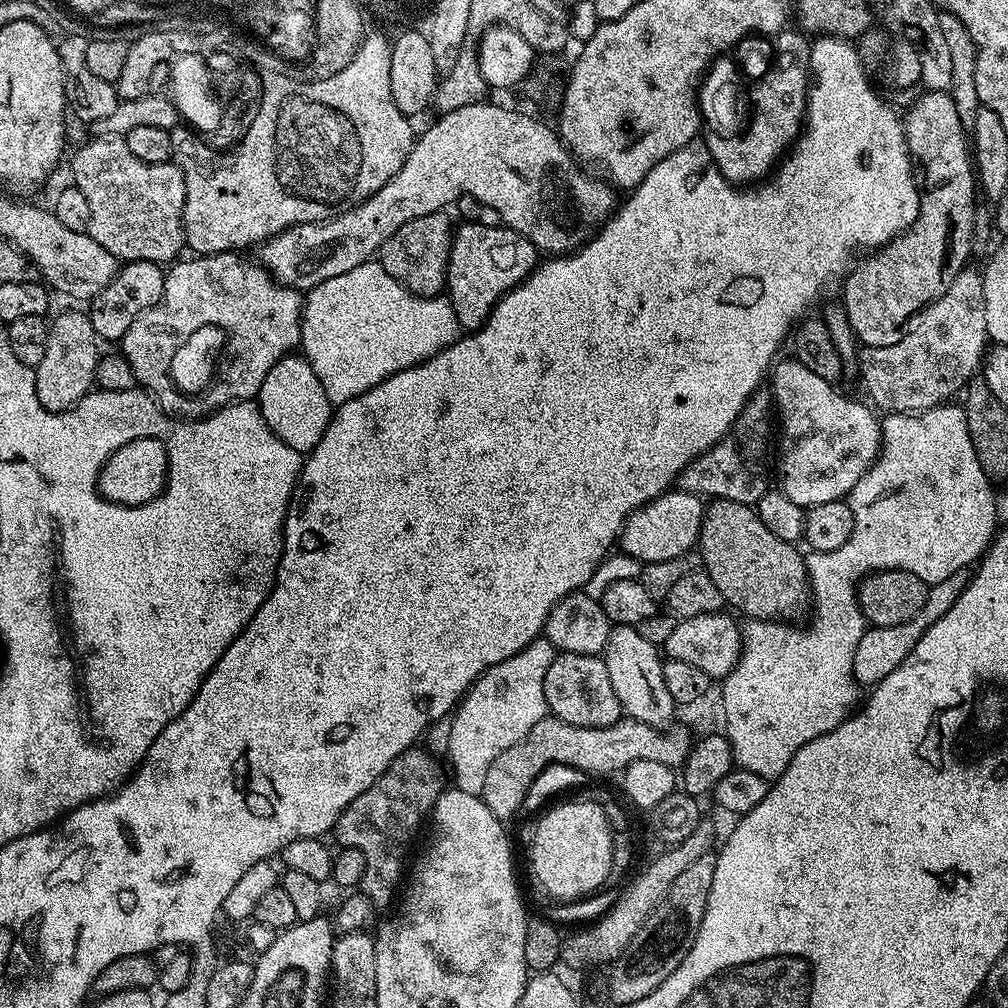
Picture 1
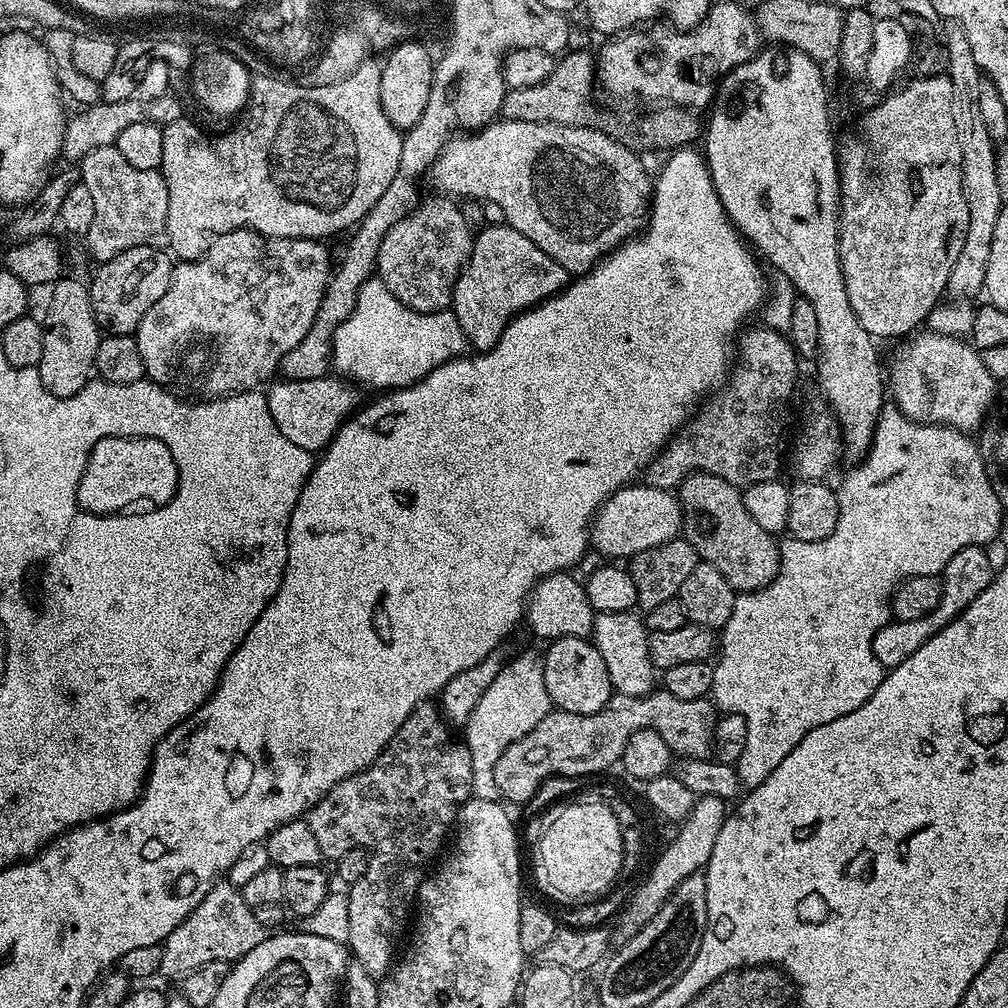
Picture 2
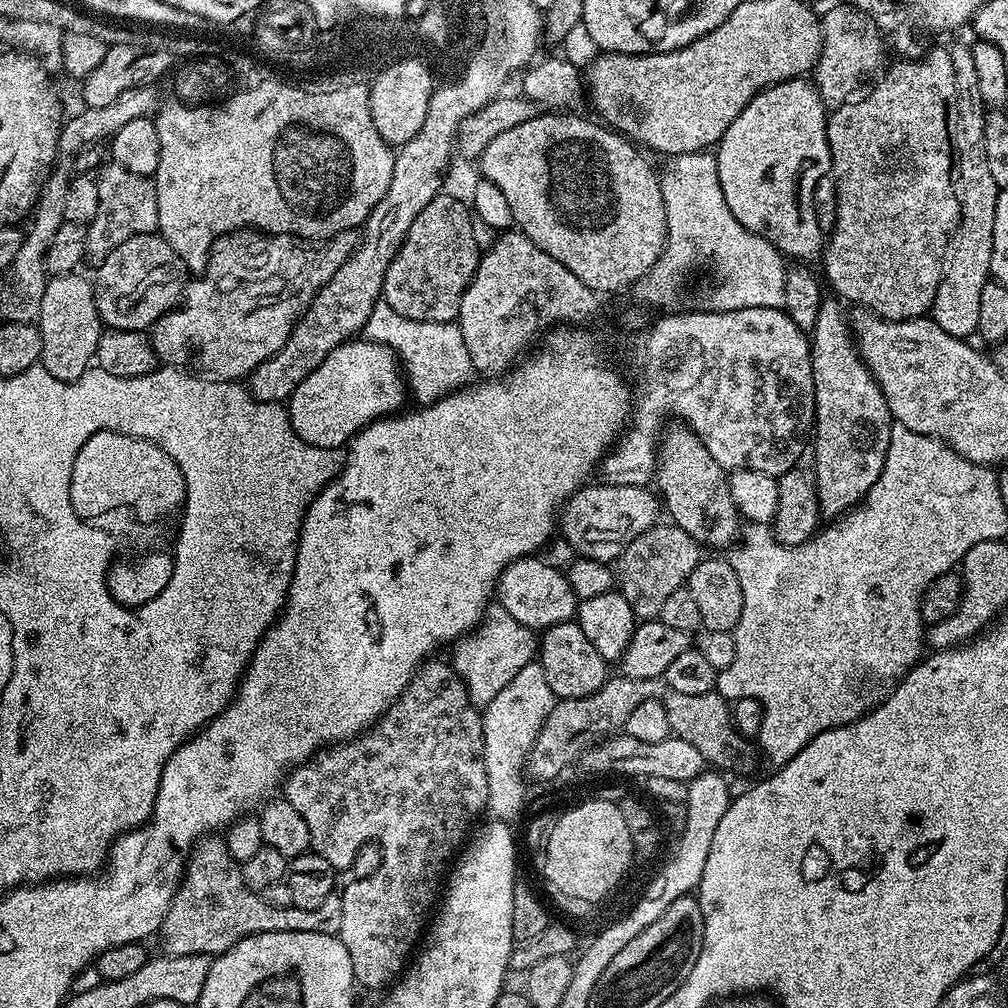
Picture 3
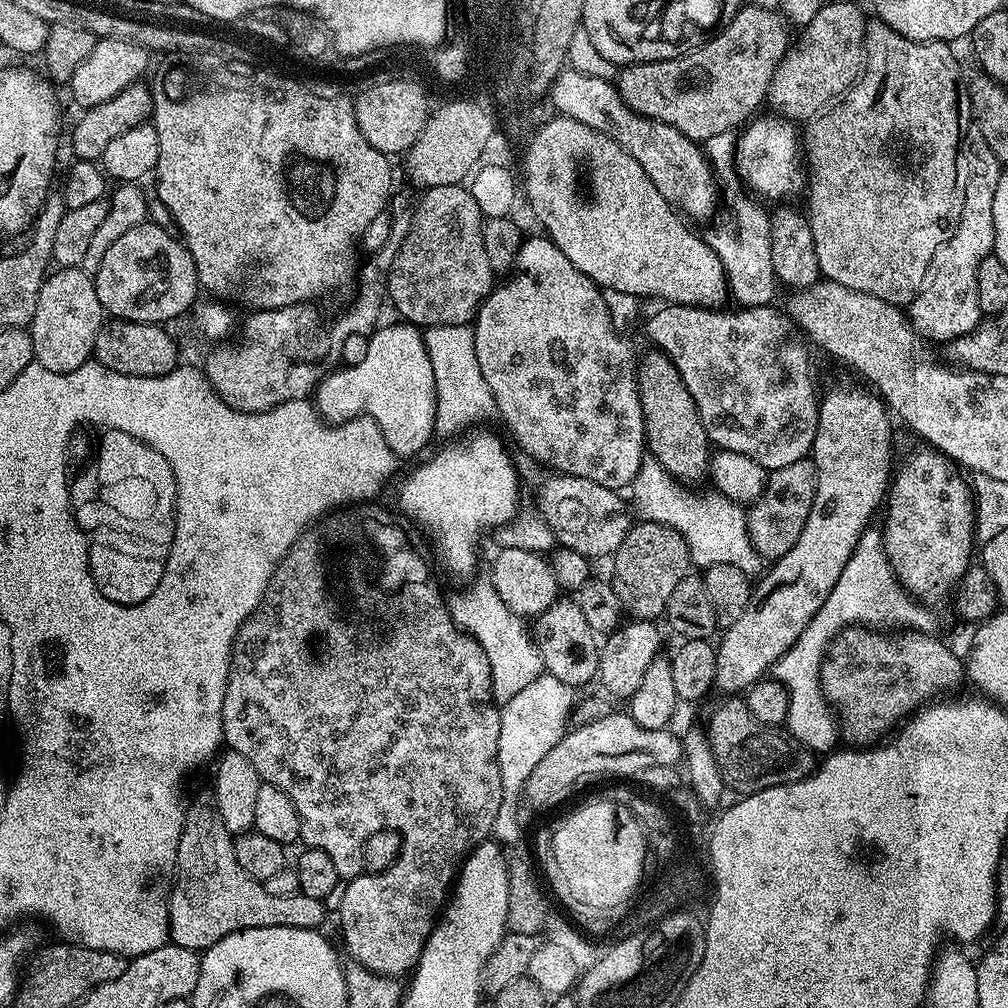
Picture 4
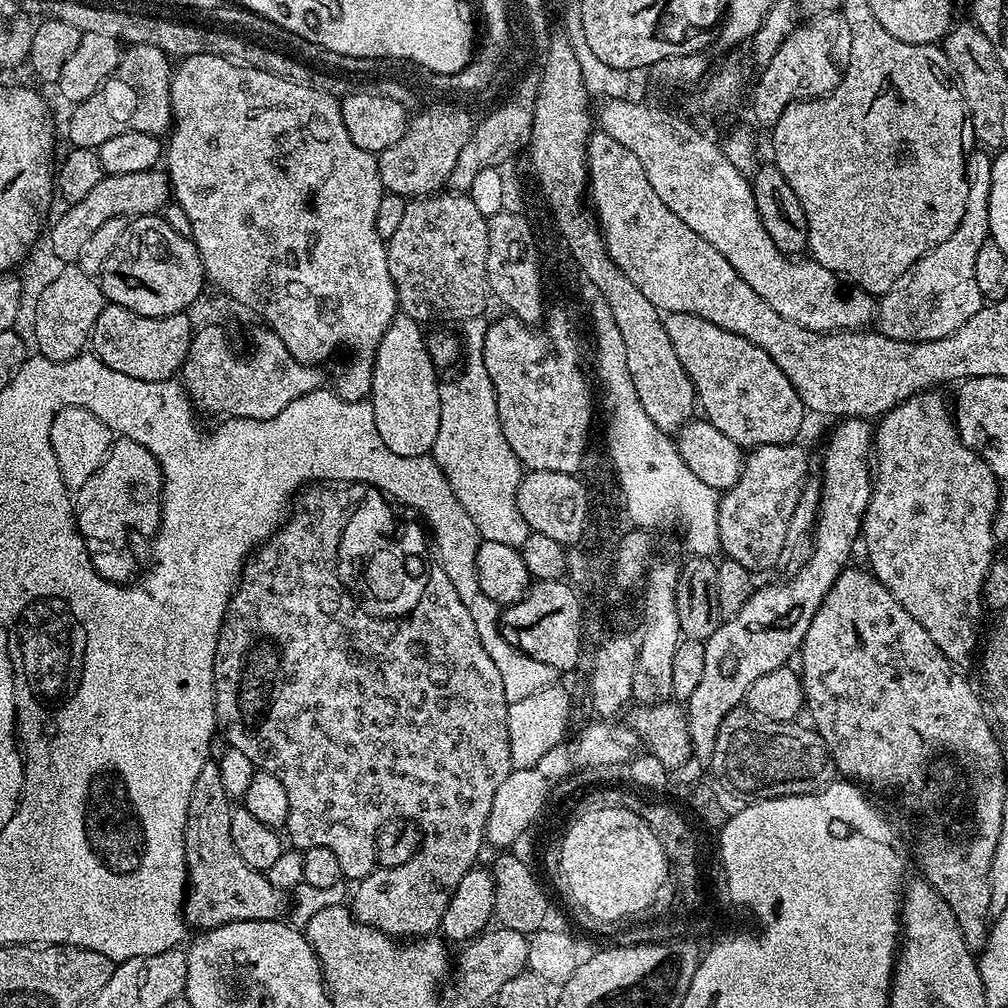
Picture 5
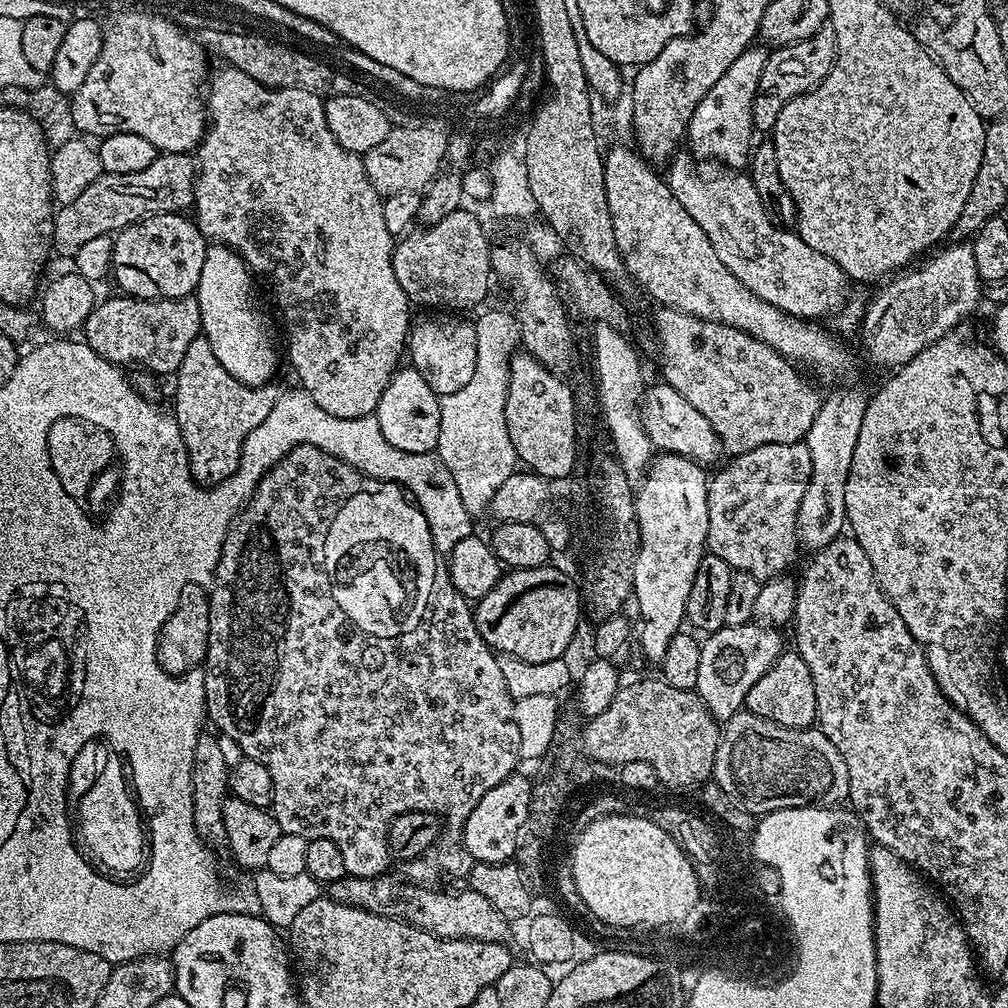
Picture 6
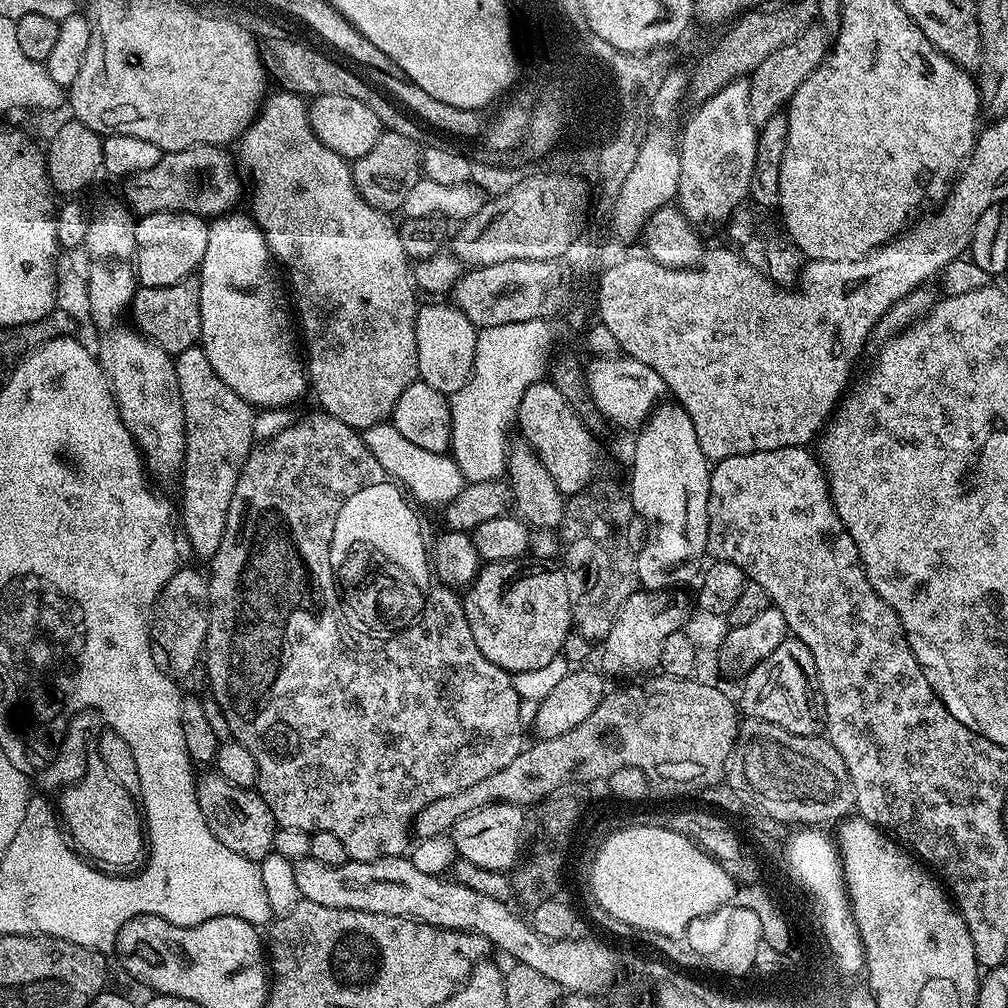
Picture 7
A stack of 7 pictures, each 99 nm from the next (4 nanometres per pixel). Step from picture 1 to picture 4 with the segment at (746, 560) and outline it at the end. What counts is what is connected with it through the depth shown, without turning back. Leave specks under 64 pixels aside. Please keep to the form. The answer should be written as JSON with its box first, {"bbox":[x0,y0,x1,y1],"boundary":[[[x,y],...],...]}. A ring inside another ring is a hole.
{"bbox":[636,350,709,486],"boundary":[[[659,350],[651,351],[639,357],[636,370],[647,451],[651,459],[657,460],[681,485],[696,486],[692,484],[708,476],[709,438],[702,426],[698,406],[672,360]]]}

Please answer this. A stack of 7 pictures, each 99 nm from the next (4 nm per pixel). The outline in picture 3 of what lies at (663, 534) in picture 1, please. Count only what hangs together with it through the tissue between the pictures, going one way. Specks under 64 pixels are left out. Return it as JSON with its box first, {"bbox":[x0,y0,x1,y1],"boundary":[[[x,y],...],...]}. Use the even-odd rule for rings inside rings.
{"bbox":[558,482,662,561],"boundary":[[[592,482],[582,488],[577,488],[576,493],[569,500],[564,501],[564,507],[558,512],[558,528],[562,536],[570,542],[576,554],[589,560],[615,561],[629,546],[634,538],[650,530],[658,523],[656,515],[662,512],[662,504],[655,495],[648,493],[647,487],[614,486],[603,482]]]}

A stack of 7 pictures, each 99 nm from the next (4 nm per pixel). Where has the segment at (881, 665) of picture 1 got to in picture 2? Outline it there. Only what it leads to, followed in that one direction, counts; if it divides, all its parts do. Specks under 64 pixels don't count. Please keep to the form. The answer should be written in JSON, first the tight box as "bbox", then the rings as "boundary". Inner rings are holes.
{"bbox":[872,545,993,668],"boundary":[[[976,545],[974,547],[964,547],[944,567],[941,573],[940,581],[942,586],[942,598],[939,599],[938,606],[928,615],[922,618],[908,621],[891,621],[874,636],[872,649],[875,657],[878,658],[881,665],[885,668],[893,668],[910,658],[919,647],[942,631],[958,616],[964,612],[966,606],[974,602],[974,598],[981,594],[982,590],[989,585],[993,577],[993,571],[990,570],[990,560],[983,547]]]}

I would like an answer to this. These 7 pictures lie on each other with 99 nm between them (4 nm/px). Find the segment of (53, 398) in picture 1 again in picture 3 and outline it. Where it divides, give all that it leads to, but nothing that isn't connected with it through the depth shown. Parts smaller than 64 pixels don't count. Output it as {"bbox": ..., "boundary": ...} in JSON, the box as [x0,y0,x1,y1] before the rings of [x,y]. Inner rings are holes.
{"bbox":[38,272,102,381],"boundary":[[[68,272],[64,276],[51,277],[42,294],[42,310],[38,327],[42,338],[42,354],[39,363],[56,380],[73,381],[87,372],[96,355],[100,341],[102,321],[96,309],[96,293],[91,279]]]}

